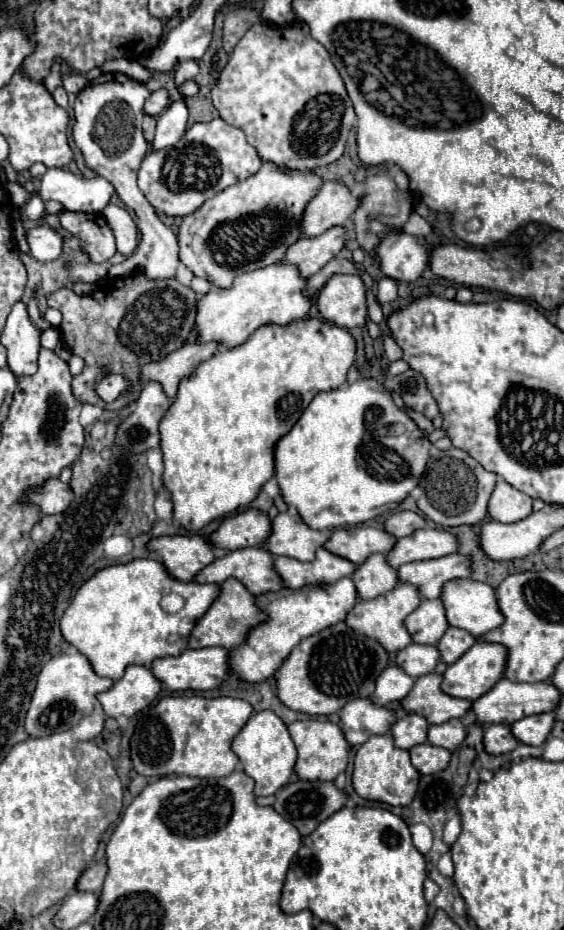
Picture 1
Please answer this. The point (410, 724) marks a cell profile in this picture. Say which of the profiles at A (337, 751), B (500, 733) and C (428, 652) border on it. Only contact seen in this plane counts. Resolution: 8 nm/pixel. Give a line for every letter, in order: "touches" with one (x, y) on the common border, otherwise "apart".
A: apart
B: apart
C: apart

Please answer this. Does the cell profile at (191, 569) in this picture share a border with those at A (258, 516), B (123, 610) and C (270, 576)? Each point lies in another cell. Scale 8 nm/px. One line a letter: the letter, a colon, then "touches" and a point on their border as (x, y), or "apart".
A: touches (211, 543)
B: touches (169, 572)
C: touches (205, 565)

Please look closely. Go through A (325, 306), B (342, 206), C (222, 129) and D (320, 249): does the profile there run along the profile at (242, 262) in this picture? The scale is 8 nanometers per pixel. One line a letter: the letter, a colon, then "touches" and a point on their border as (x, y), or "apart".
A: apart
B: touches (305, 209)
C: touches (222, 190)
D: touches (289, 247)

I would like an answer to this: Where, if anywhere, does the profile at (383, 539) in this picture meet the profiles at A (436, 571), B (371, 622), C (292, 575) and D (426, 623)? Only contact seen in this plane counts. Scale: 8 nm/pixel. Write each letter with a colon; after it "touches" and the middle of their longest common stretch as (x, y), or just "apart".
A: apart
B: apart
C: touches (340, 556)
D: apart

